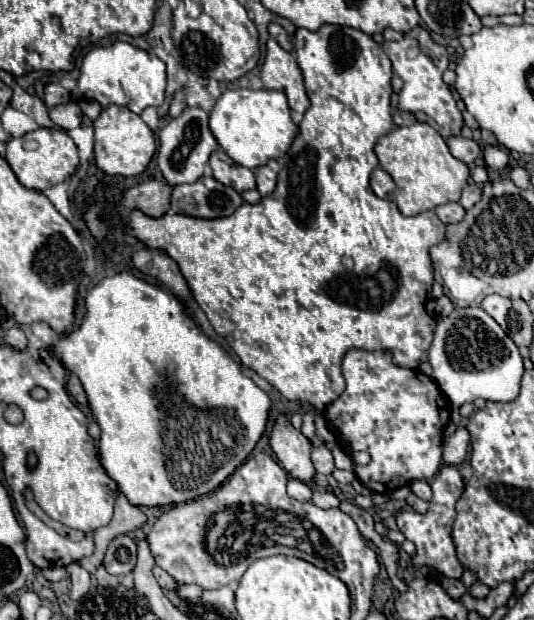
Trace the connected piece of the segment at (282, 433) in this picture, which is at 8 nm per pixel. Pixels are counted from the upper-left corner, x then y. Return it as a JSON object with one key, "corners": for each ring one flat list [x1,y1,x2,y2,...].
{"corners":[[279,416,269,442,289,476,299,478,301,482,313,480,315,468,311,462,311,442,295,430,285,416]]}

